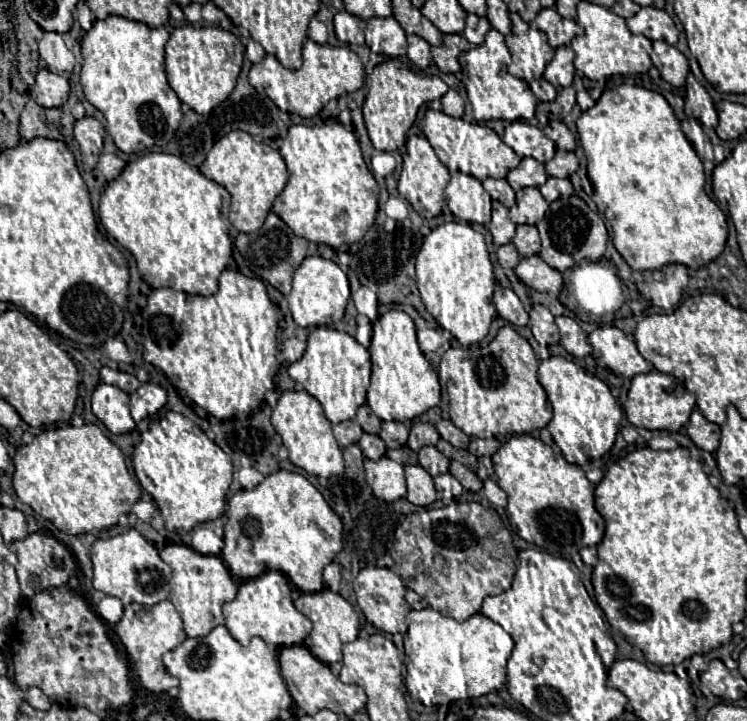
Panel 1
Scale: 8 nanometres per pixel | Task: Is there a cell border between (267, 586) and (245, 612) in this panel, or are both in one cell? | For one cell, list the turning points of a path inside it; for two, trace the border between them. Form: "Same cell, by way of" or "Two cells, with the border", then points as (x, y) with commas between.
Same cell, by way of (263, 590), (255, 605)

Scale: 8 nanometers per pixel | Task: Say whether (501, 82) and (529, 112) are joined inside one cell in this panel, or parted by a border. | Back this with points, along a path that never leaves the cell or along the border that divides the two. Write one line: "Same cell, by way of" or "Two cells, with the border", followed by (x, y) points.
Same cell, by way of (514, 95)

